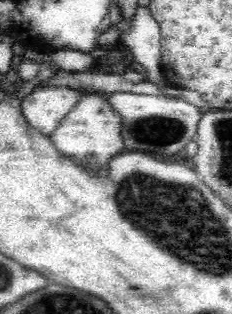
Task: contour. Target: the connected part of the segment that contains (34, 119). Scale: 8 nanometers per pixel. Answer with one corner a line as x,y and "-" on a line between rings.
36,85
20,101
20,113
30,127
49,136
85,94
68,85

